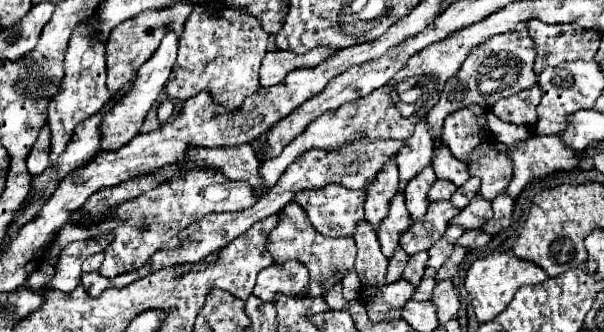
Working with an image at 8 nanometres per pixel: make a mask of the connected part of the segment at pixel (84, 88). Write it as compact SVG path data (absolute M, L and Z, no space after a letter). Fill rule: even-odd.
M92 17L86 19L84 23L80 23L70 39L68 51L66 51L66 61L64 61L64 79L60 83L60 91L52 97L52 103L48 105L48 127L52 133L52 159L50 165L44 169L42 175L36 175L32 179L32 187L44 187L44 191L48 191L48 195L52 195L52 191L58 187L58 183L52 183L52 175L48 175L48 171L52 171L52 167L56 167L56 159L60 155L60 151L64 151L68 139L72 139L72 131L88 117L92 117L96 111L102 111L108 101L112 99L108 87L106 87L106 57L104 57L104 45L94 39L88 33L88 23L92 23Z

